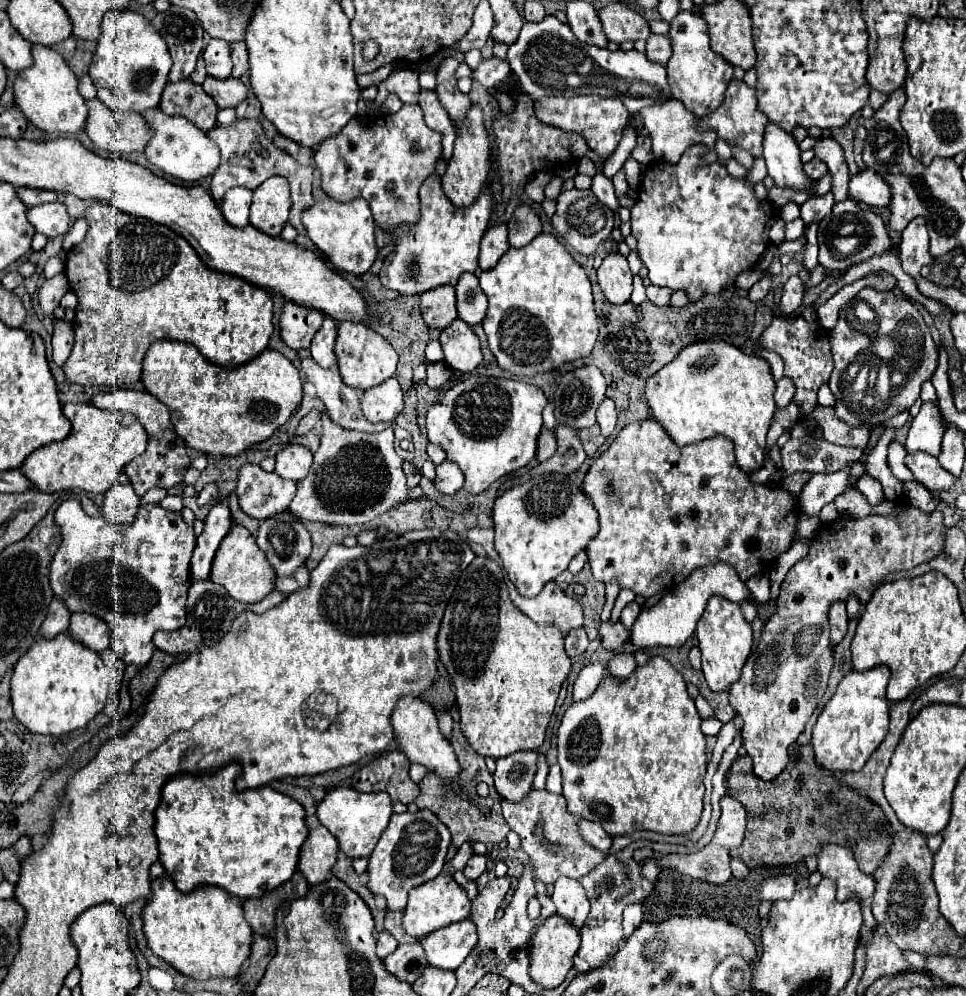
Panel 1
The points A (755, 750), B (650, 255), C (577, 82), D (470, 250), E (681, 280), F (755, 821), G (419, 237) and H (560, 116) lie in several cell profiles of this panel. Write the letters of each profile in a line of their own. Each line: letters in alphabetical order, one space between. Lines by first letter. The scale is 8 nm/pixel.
A
B E
C
D G
F
H

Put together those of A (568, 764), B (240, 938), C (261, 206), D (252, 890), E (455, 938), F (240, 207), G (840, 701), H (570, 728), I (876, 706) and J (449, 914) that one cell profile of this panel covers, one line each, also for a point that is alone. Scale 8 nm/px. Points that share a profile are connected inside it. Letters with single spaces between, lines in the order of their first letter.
A H
B
C
D
E
F
G I
J

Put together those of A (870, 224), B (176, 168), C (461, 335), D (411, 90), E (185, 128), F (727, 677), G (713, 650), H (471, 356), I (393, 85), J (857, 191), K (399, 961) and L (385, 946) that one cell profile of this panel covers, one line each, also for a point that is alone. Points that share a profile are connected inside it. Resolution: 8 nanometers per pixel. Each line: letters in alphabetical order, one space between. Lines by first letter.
A
B E
C H
D I
F G
J
K
L

